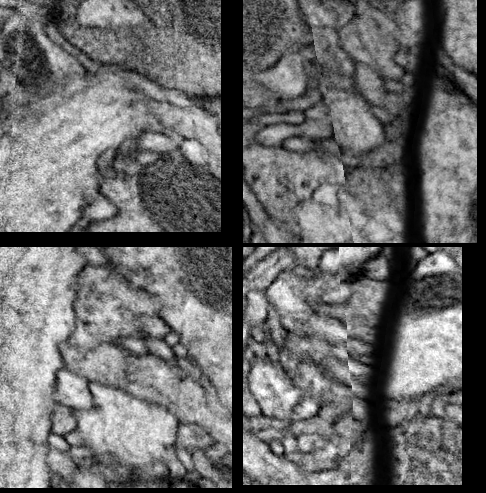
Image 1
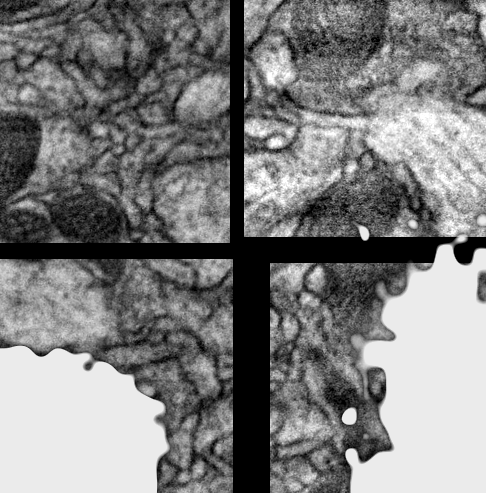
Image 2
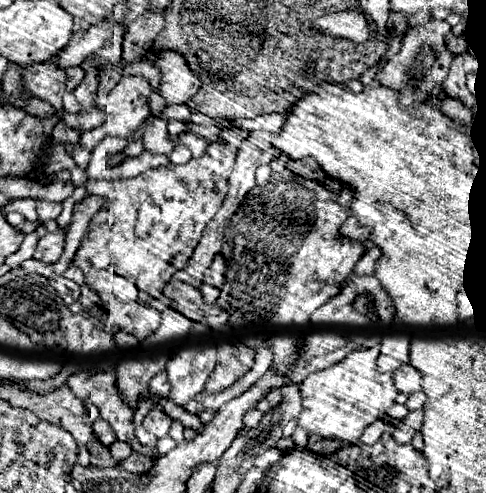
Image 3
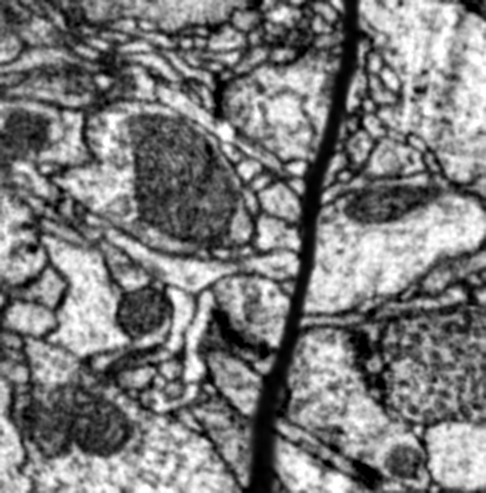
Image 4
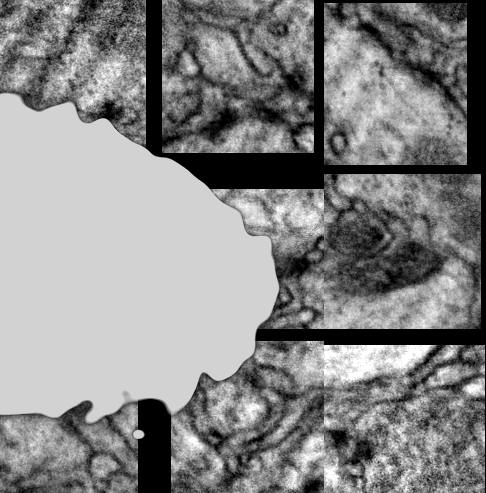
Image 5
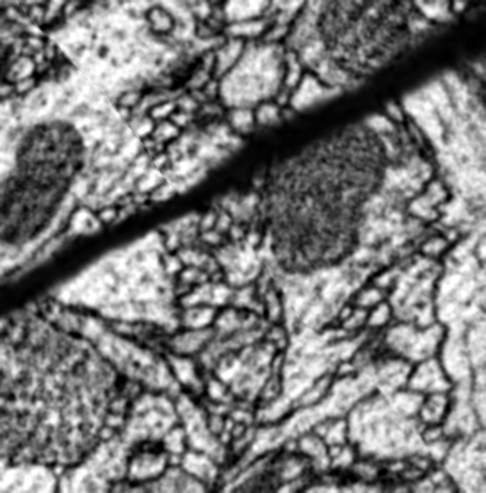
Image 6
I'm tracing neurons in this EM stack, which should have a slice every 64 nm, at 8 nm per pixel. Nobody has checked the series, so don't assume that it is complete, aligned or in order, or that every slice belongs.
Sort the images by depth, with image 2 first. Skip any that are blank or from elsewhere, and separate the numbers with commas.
2, 3, 1, 6, 5, 4

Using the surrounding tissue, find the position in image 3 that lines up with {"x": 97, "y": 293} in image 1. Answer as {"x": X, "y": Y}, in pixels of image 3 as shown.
{"x": 367, "y": 307}

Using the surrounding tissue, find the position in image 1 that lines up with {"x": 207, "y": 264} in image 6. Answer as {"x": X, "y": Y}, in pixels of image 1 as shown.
{"x": 324, "y": 297}

